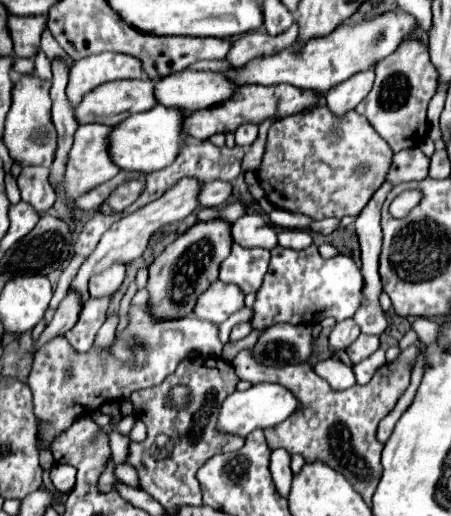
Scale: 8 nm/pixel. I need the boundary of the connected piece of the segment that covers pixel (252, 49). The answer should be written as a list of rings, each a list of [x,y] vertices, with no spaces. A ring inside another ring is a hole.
[[[292,24],[292,28],[286,30],[280,36],[270,36],[270,34],[262,34],[262,32],[244,34],[232,44],[226,60],[230,62],[232,68],[240,68],[240,66],[248,64],[254,58],[272,56],[276,52],[286,50],[296,40],[296,34],[298,34],[298,26],[296,24]]]

